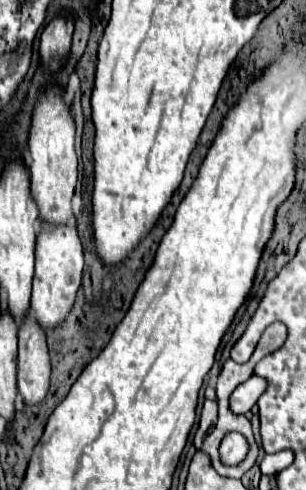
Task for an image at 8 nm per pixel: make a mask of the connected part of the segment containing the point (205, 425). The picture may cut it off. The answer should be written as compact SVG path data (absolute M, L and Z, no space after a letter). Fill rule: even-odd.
M205 400L203 404L203 412L201 412L201 420L199 420L199 428L197 428L197 434L195 434L195 448L201 450L203 446L203 440L205 440L205 434L209 434L209 430L216 424L218 417L218 405L217 402L211 402L211 400Z

